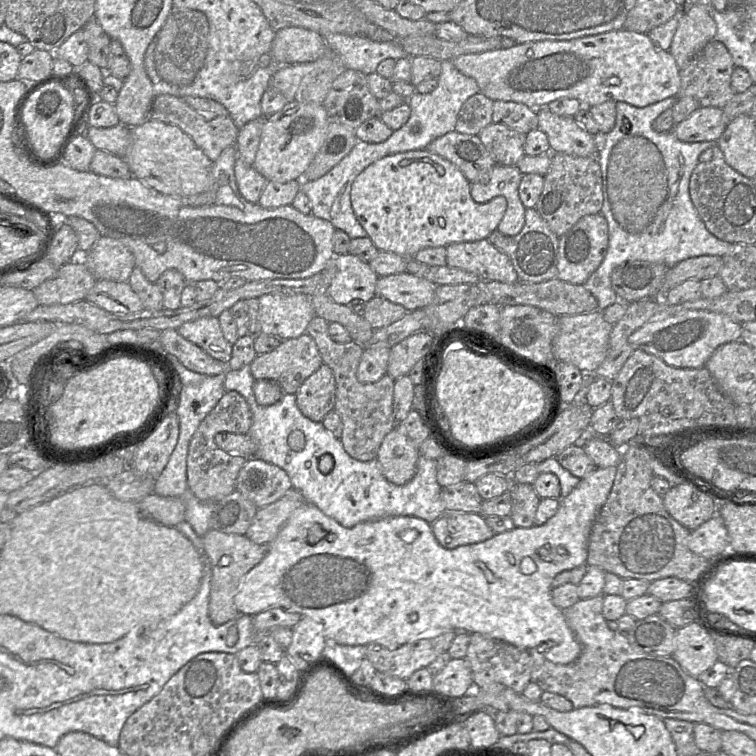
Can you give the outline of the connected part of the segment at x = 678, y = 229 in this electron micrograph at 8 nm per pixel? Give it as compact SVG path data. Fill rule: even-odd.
M668 97L646 107L636 107L626 102L615 103L615 126L605 134L605 145L597 156L602 174L603 191L603 205L600 213L608 223L608 248L600 266L584 283L584 287L597 299L600 311L619 300L611 286L611 274L624 262L648 261L673 267L683 260L697 256L724 256L732 249L733 243L722 241L708 231L689 193L690 177L699 163L700 154L712 148L717 142L682 142L671 131L658 132L653 129L654 120L672 107L676 101L677 97Z

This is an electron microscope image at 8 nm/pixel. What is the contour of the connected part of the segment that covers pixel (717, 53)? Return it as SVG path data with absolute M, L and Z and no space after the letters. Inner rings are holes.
M715 39L711 40L691 59L686 68L680 70L681 85L678 97L689 96L698 101L701 107L722 109L735 94L731 86L734 68L735 65L726 46Z

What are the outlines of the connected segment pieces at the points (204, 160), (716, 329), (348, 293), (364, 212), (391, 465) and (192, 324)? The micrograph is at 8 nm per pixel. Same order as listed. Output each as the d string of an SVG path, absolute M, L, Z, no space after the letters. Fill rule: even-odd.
M147 118L138 126L131 128L131 142L124 159L135 178L165 195L192 196L206 191L211 184L213 162L179 127L162 121Z
M686 310L674 316L647 322L629 336L628 342L634 349L652 354L670 366L701 368L719 346L740 340L741 333L741 323L724 314Z
M352 254L336 255L324 269L329 278L328 295L340 305L352 300L368 302L376 296L378 275L369 263Z
M425 149L385 156L366 167L353 181L350 191L354 214L379 251L392 252L406 259L429 247L487 239L501 222L507 201L497 196L487 203L477 203L471 196L471 183L450 161Z
M397 424L383 439L376 459L384 477L390 483L400 486L415 476L419 456L419 446Z
M203 317L186 322L177 331L212 358L229 362L233 345L225 339L218 317Z

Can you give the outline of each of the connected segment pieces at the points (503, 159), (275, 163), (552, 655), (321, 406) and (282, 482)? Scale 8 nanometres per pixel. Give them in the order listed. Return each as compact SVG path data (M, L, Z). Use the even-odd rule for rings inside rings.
M490 123L478 136L496 165L515 166L526 155L524 152L526 134L506 125Z
M297 99L286 103L280 111L266 117L253 167L268 181L301 181L324 142L329 122L322 104Z
M614 466L595 468L591 473L580 479L579 484L569 495L559 498L559 508L556 514L543 525L533 525L529 528L515 527L510 531L494 534L493 537L483 542L462 545L454 549L446 549L441 546L432 532L431 524L415 516L385 517L346 528L335 519L325 515L314 504L304 502L292 512L276 538L267 545L267 552L262 561L243 577L234 597L234 603L240 613L251 616L273 607L280 607L286 611L295 611L302 616L308 616L323 625L324 635L331 643L342 645L377 643L389 649L396 649L426 634L459 631L480 633L510 643L518 648L536 648L541 651L546 659L555 664L569 664L579 657L581 645L568 626L563 610L555 606L552 601L552 581L559 573L586 564L590 532L601 508L607 501L616 473L617 467Z
M323 363L301 384L295 396L305 417L322 422L329 412L334 411L336 400L336 381L331 368Z
M256 457L248 458L239 471L236 490L257 508L267 506L292 490L288 474L278 466Z

